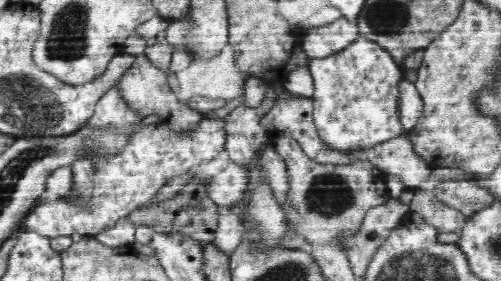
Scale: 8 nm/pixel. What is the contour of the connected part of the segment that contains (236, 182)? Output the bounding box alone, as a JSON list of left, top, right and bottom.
[208,162,250,208]

